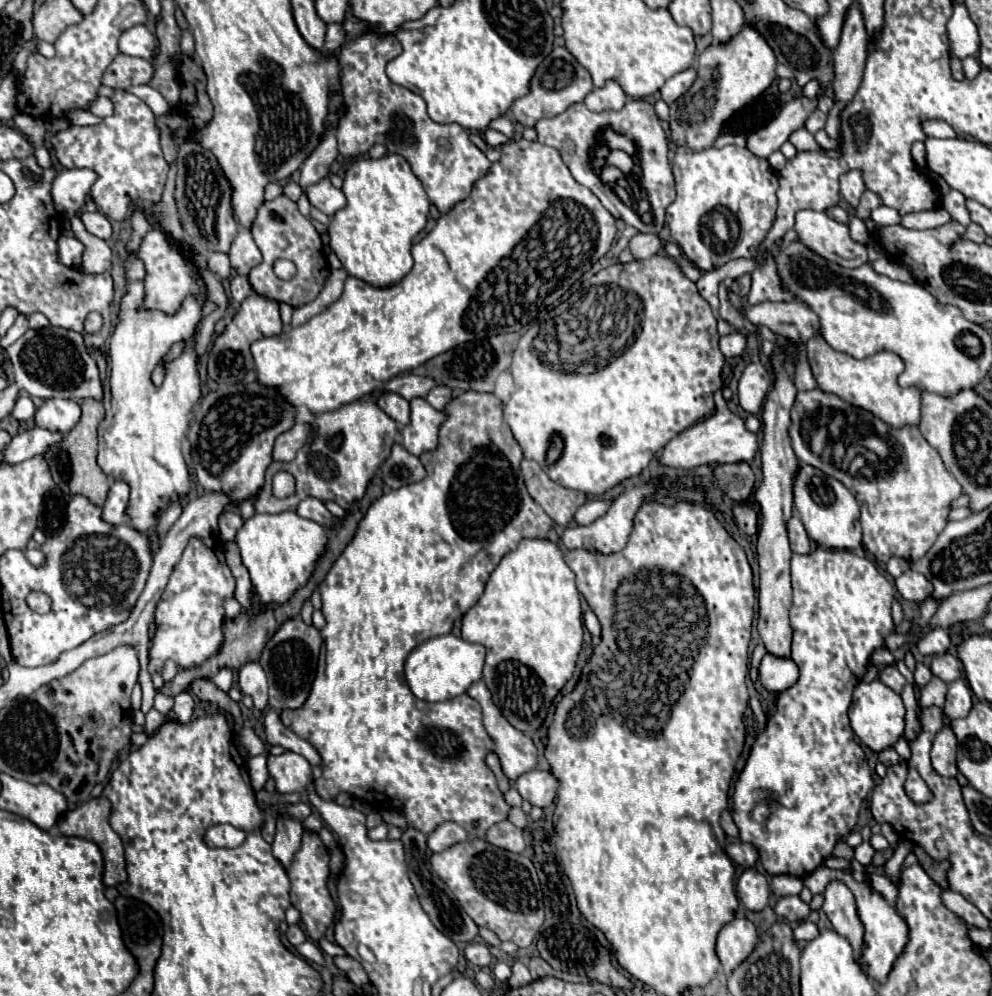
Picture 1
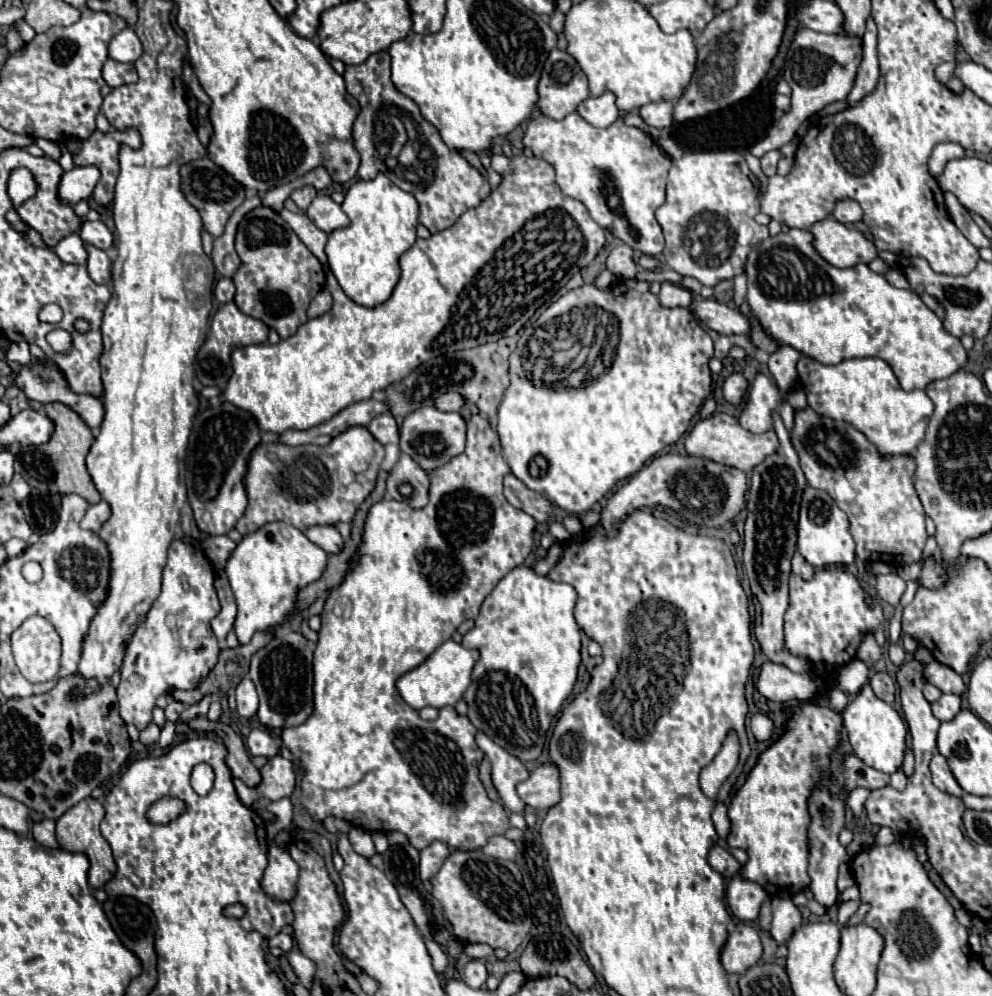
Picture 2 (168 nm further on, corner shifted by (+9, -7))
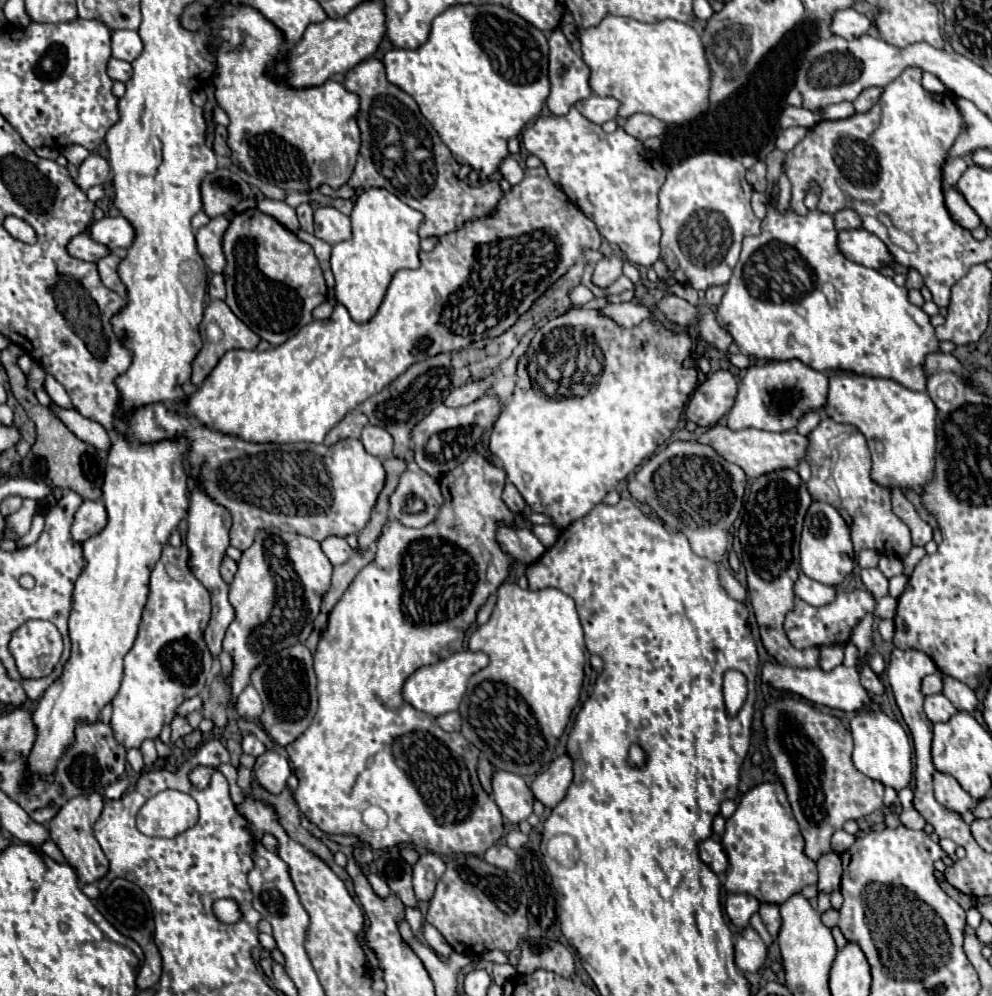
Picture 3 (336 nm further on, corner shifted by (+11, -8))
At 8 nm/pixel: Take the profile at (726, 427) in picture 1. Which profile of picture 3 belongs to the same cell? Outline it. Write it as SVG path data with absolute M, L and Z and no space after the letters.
M724 424L710 426L708 432L704 432L698 438L698 442L712 446L720 456L724 456L724 460L740 466L746 472L748 478L758 478L758 476L762 476L766 472L780 470L780 468L796 468L798 460L804 458L806 444L808 444L806 436L800 436L796 430L788 430L788 432L782 432L782 434L754 430L754 428L732 432Z

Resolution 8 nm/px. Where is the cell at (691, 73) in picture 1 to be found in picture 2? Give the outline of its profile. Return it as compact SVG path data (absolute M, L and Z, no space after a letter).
M648 103L640 109L640 117L648 127L670 127L672 125L672 103Z

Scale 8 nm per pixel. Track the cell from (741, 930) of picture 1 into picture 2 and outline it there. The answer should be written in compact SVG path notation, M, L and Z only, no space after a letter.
M736 923L730 931L728 943L722 949L722 965L728 973L744 973L762 957L762 943L758 931L746 923Z

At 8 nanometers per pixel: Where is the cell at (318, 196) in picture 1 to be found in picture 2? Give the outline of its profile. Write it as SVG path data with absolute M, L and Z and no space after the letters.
M318 195L314 199L314 203L308 207L306 215L326 235L350 225L350 219L346 219L346 213L342 211L342 207L338 203L334 203L332 197L328 197L328 195Z

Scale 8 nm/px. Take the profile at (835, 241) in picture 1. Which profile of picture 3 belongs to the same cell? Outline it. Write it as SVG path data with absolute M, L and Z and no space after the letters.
M864 228L840 230L838 250L842 252L844 258L874 270L880 270L882 266L888 266L892 262L892 254L888 252L886 244Z

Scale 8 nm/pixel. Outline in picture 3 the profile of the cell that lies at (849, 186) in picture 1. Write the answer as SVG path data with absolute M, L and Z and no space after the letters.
M840 210L834 214L834 224L838 230L850 230L850 228L860 228L862 220L854 210Z

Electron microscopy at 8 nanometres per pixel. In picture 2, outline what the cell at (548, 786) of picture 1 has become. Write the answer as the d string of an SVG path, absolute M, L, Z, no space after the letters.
M554 763L538 765L530 777L518 785L518 795L530 807L550 809L560 801L560 773Z

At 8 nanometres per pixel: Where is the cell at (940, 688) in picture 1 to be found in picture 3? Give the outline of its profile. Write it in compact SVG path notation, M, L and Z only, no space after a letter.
M936 672L932 676L926 676L922 680L922 694L930 696L930 694L938 694L942 690L942 674Z

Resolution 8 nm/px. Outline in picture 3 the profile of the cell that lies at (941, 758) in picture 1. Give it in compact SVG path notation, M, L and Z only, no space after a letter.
M934 772L934 796L942 806L960 814L974 806L972 796L964 792L958 780L946 772Z

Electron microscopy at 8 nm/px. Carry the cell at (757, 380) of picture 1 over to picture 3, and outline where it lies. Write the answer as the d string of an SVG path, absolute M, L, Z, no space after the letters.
M726 370L708 376L708 380L694 390L686 408L686 418L704 428L714 426L730 412L736 398L736 384L736 378Z

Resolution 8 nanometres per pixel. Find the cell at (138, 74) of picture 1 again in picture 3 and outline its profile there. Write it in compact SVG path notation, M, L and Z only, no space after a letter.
M110 58L108 60L108 76L110 80L118 80L118 82L126 82L130 76L132 76L132 66L128 62L122 62L122 60L116 60L116 58Z

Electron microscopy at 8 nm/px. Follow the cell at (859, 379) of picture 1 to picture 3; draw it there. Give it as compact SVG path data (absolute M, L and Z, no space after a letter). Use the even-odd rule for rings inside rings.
M848 370L830 372L830 392L824 406L824 412L842 424L856 426L868 440L868 448L872 452L872 480L888 486L888 488L914 488L918 494L922 486L932 480L934 472L934 448L936 448L936 406L932 404L926 392L914 392L890 378L874 378L860 376ZM876 444L882 444L882 452L876 450Z

